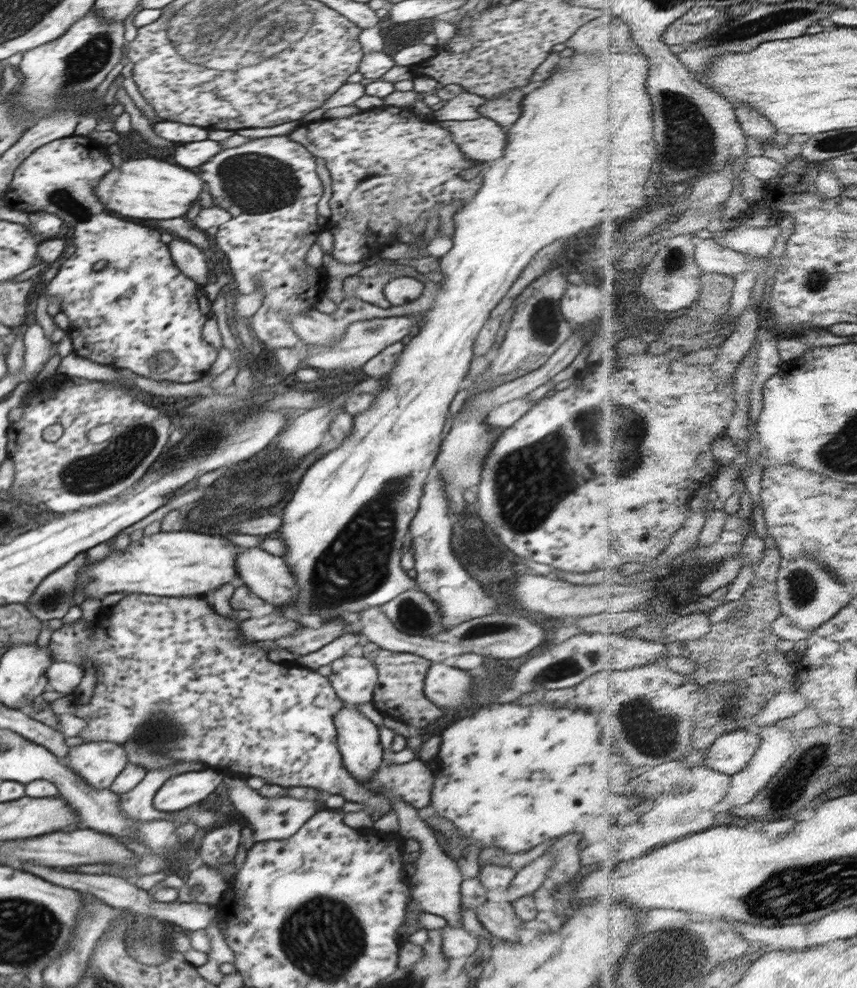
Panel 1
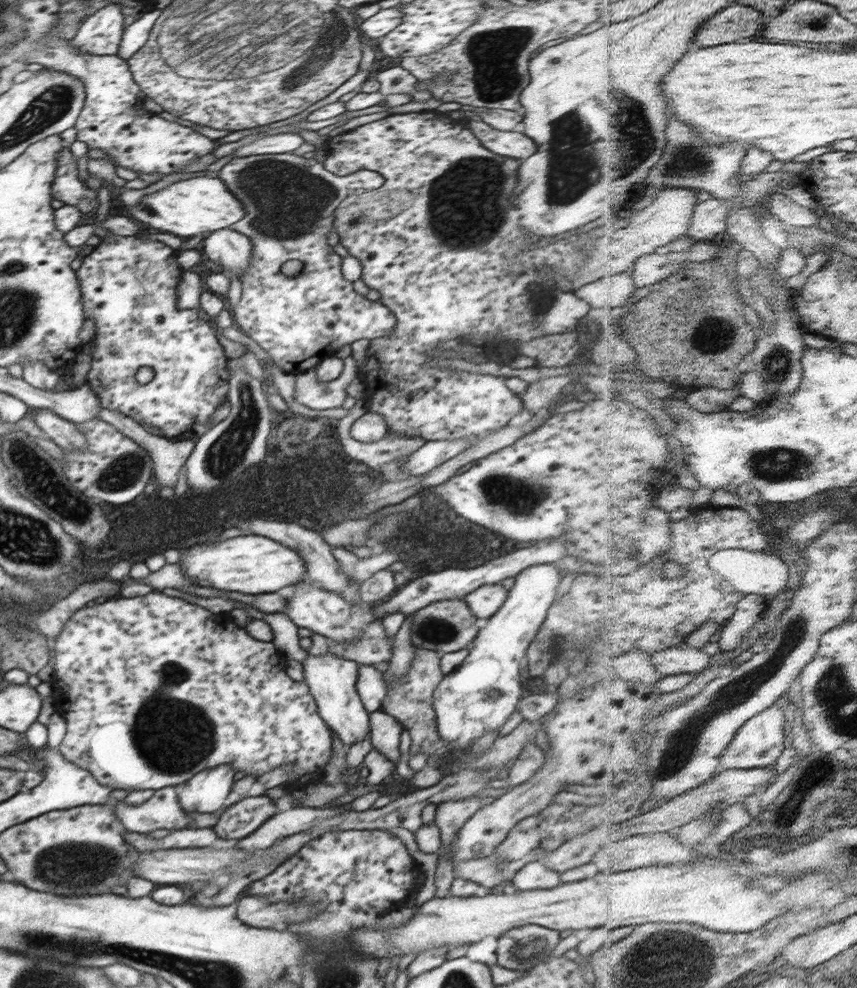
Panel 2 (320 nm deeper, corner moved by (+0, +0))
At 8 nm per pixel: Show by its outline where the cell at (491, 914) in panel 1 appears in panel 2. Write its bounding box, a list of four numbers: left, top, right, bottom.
[497,924,561,971]

